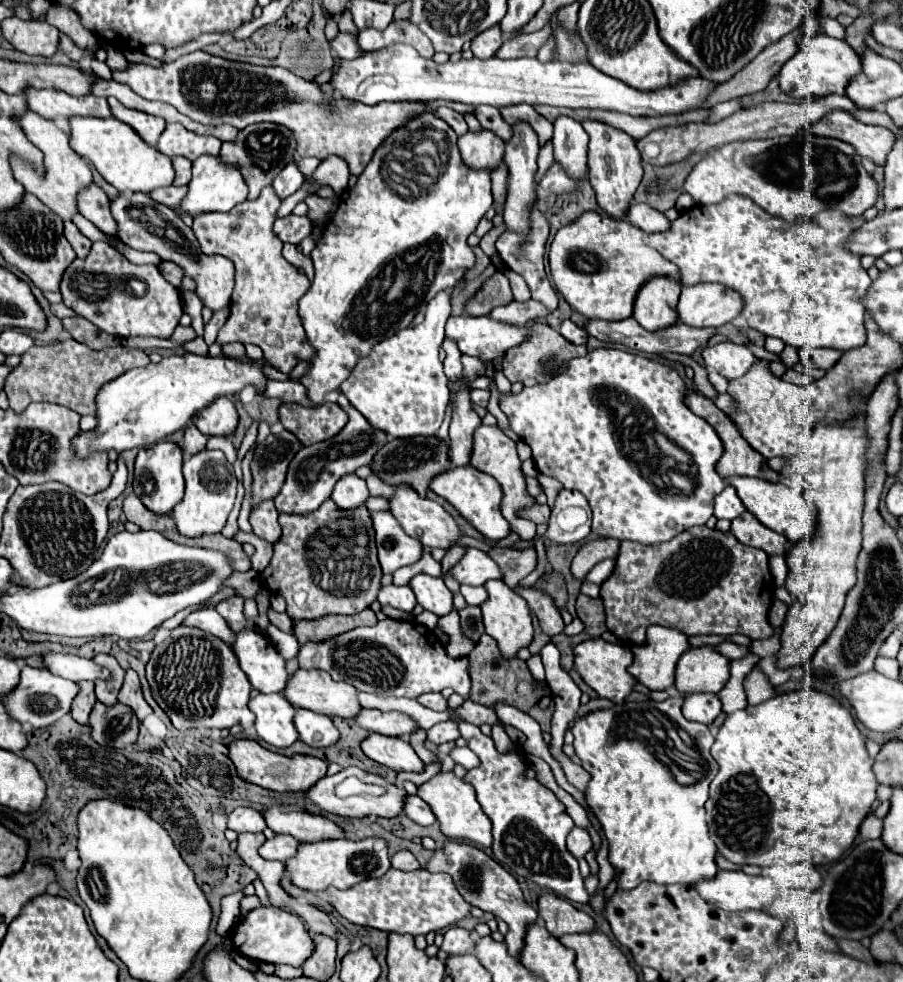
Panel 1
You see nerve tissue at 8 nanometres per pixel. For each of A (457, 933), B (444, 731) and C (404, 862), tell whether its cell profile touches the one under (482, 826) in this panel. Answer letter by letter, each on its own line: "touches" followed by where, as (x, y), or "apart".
A: apart
B: apart
C: apart

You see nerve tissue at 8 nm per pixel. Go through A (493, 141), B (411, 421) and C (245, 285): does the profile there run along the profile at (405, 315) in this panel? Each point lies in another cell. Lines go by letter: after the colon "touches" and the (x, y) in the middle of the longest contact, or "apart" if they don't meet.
A: touches (465, 161)
B: touches (370, 351)
C: touches (303, 324)

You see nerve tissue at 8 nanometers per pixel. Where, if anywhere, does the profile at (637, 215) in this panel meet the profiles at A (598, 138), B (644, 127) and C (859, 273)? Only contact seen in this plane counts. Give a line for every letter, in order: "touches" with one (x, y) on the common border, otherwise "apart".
A: touches (627, 207)
B: apart
C: touches (658, 231)

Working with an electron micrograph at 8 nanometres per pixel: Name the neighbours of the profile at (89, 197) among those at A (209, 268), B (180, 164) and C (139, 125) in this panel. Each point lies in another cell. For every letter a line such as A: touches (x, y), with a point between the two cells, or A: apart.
A: touches (114, 218)
B: apart
C: apart

